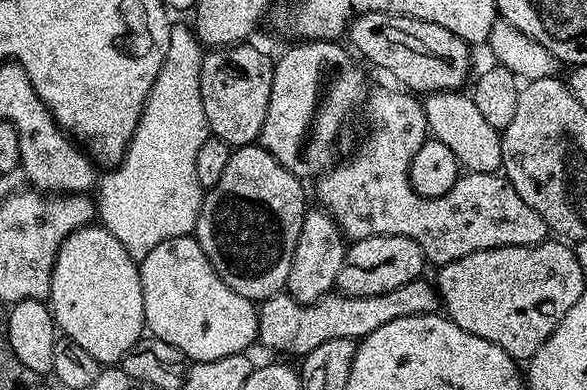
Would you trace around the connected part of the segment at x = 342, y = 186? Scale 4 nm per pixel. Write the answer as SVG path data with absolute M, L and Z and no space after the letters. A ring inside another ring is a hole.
M394 89L375 90L372 94L370 91L366 95L365 110L367 106L367 118L371 121L367 139L356 148L352 158L347 158L344 162L342 159L326 174L318 175L314 183L315 194L319 197L318 205L338 224L343 231L344 239L368 238L378 234L409 236L409 240L417 240L417 244L421 244L424 259L430 265L432 262L432 267L438 268L478 250L502 246L535 246L548 237L549 231L545 220L541 220L541 216L537 216L537 212L533 212L533 208L529 208L529 204L525 204L521 196L517 196L517 188L513 188L513 184L507 181L502 173L467 172L459 177L453 188L449 188L449 192L445 192L445 196L421 197L411 187L409 164L413 156L417 156L417 148L421 148L421 144L429 137L423 103L414 93Z

